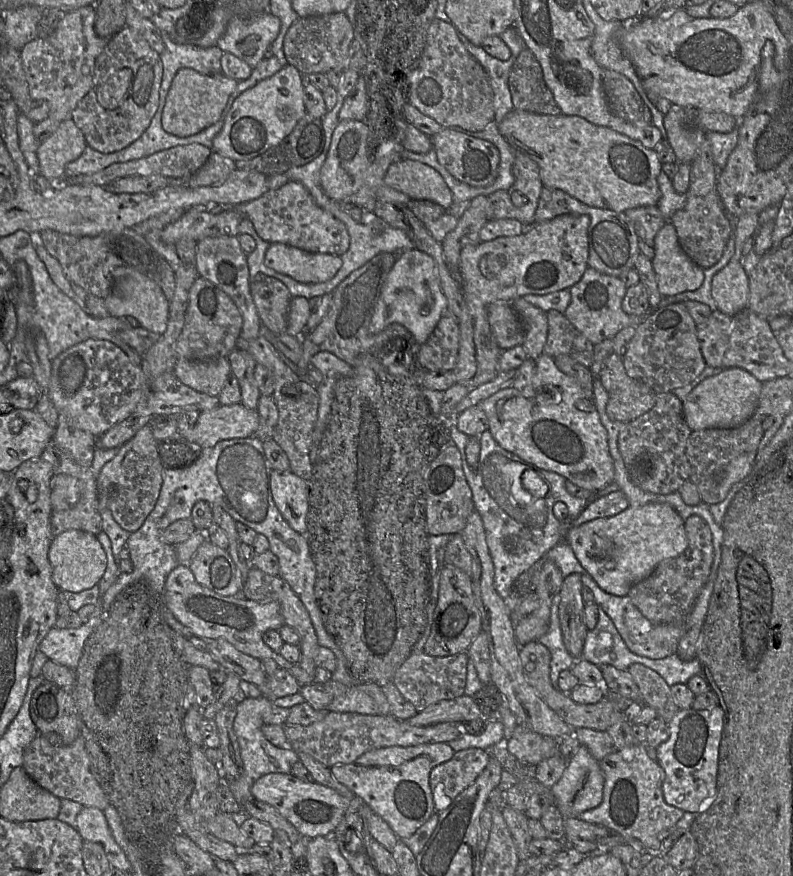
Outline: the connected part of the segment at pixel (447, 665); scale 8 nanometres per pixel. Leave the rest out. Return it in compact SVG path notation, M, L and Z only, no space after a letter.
M412 652L395 672L392 683L402 696L420 712L440 701L451 700L464 695L468 661L466 652L446 657Z

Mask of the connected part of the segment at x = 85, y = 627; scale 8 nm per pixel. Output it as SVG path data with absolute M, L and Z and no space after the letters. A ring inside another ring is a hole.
M104 615L90 619L79 628L60 629L54 626L39 644L38 651L44 653L49 660L74 670L86 640L102 622Z

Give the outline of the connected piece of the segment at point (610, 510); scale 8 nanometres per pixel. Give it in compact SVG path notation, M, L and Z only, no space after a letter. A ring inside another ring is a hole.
M621 490L614 491L595 500L588 500L588 504L573 526L580 526L597 518L607 518L619 514L630 506L629 501Z

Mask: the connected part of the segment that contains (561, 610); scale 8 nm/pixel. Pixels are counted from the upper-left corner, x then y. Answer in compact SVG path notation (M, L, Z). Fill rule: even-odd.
M572 573L564 578L559 592L558 616L563 642L567 651L575 658L582 656L588 633L585 624L582 588L582 575Z

